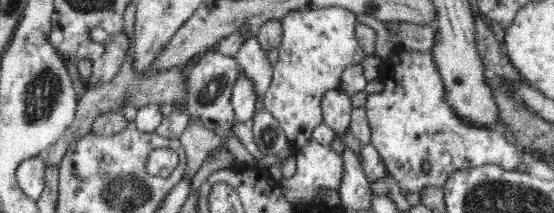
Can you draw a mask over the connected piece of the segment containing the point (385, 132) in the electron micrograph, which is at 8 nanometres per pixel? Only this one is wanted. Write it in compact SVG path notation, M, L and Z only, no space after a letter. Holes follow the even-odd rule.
M395 41L392 53L386 59L382 59L379 75L384 81L384 89L380 93L367 94L368 99L364 109L371 130L371 144L386 163L388 173L398 182L402 196L406 197L408 193L420 193L427 186L440 188L454 172L460 171L461 168L496 164L510 171L529 174L528 168L521 162L520 151L508 143L502 131L480 130L475 126L466 126L466 123L453 114L446 105L444 84L436 66L433 65L433 55L429 51L405 49ZM424 161L430 163L428 173L423 171Z

